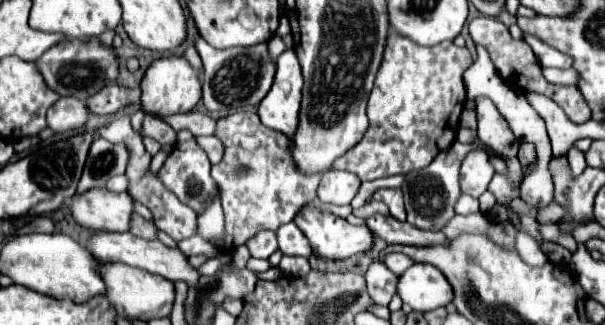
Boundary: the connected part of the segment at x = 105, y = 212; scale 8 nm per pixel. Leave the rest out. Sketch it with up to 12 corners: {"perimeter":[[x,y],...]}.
{"perimeter":[[129,193],[73,197],[73,217],[95,231],[129,231]]}

